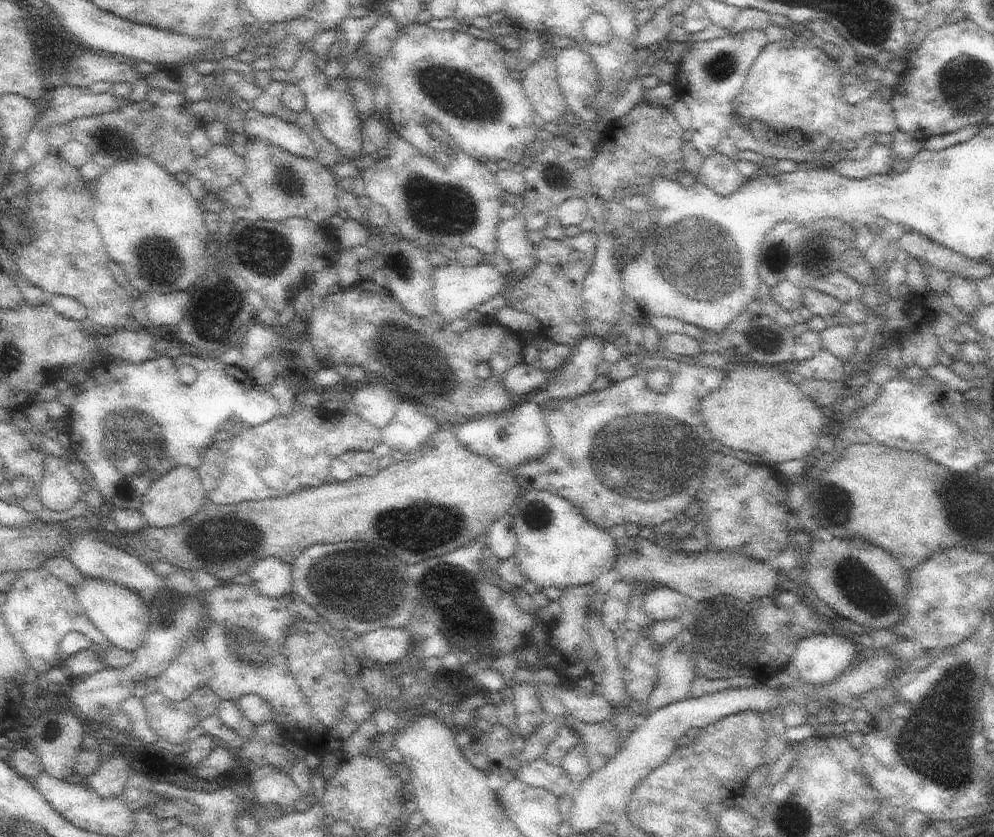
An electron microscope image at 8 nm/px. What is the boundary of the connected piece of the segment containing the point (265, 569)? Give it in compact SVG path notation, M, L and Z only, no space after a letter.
M276 557L260 559L248 573L256 588L267 597L277 599L292 591L293 565Z

